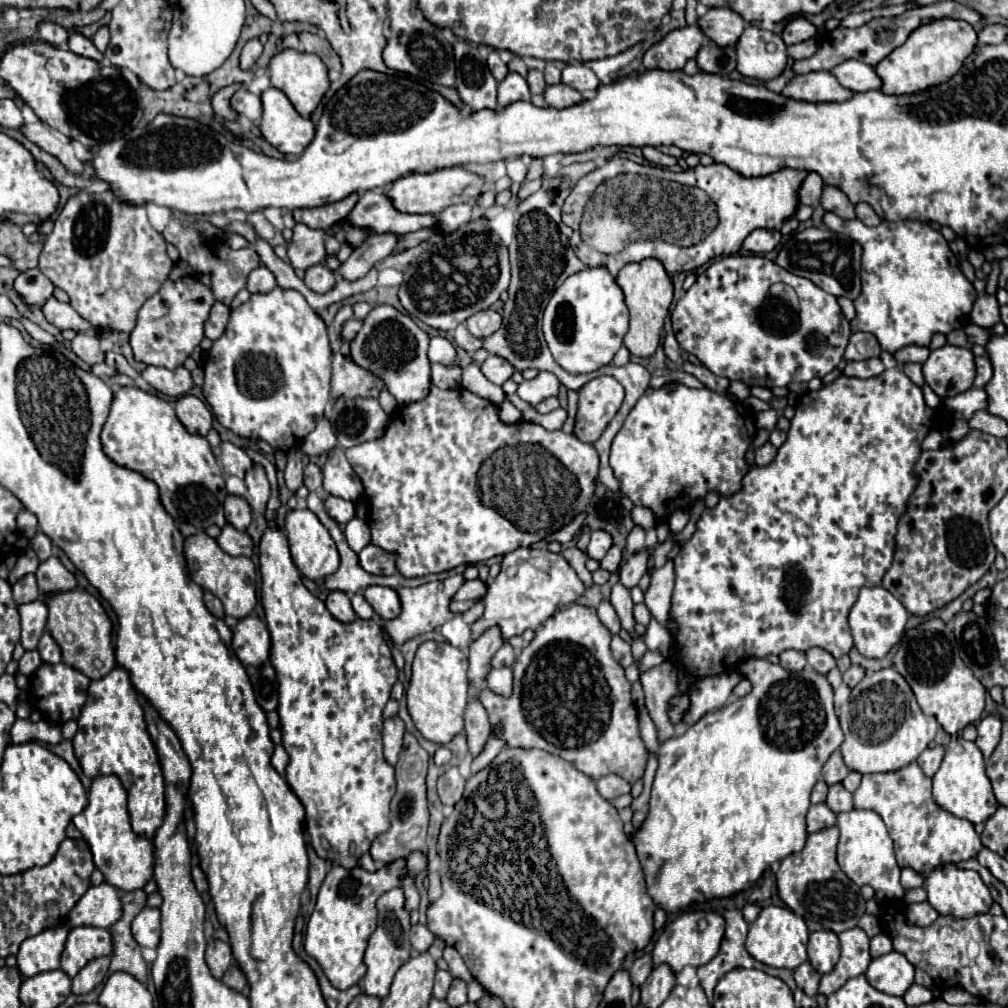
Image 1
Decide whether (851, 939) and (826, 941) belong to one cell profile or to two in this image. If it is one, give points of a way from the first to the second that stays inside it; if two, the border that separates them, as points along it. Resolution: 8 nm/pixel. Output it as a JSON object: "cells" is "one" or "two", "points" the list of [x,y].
{"cells":"two","points":[[821,975],[829,974],[829,971],[833,970],[833,967],[836,966],[838,960],[840,959],[840,943],[838,935]]}

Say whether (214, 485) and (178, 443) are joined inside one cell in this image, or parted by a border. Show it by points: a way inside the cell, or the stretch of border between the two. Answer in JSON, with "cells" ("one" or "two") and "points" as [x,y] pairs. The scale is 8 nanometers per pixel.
{"cells":"one","points":[[199,460]]}

